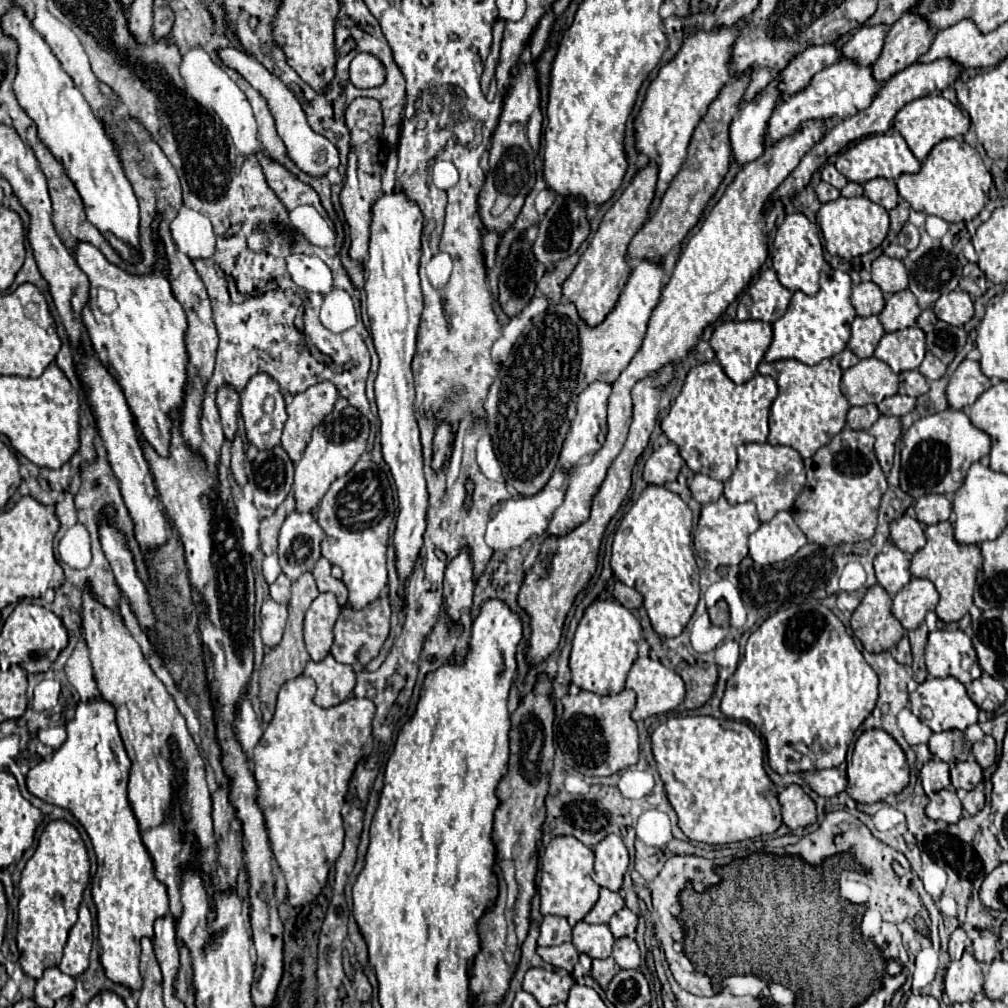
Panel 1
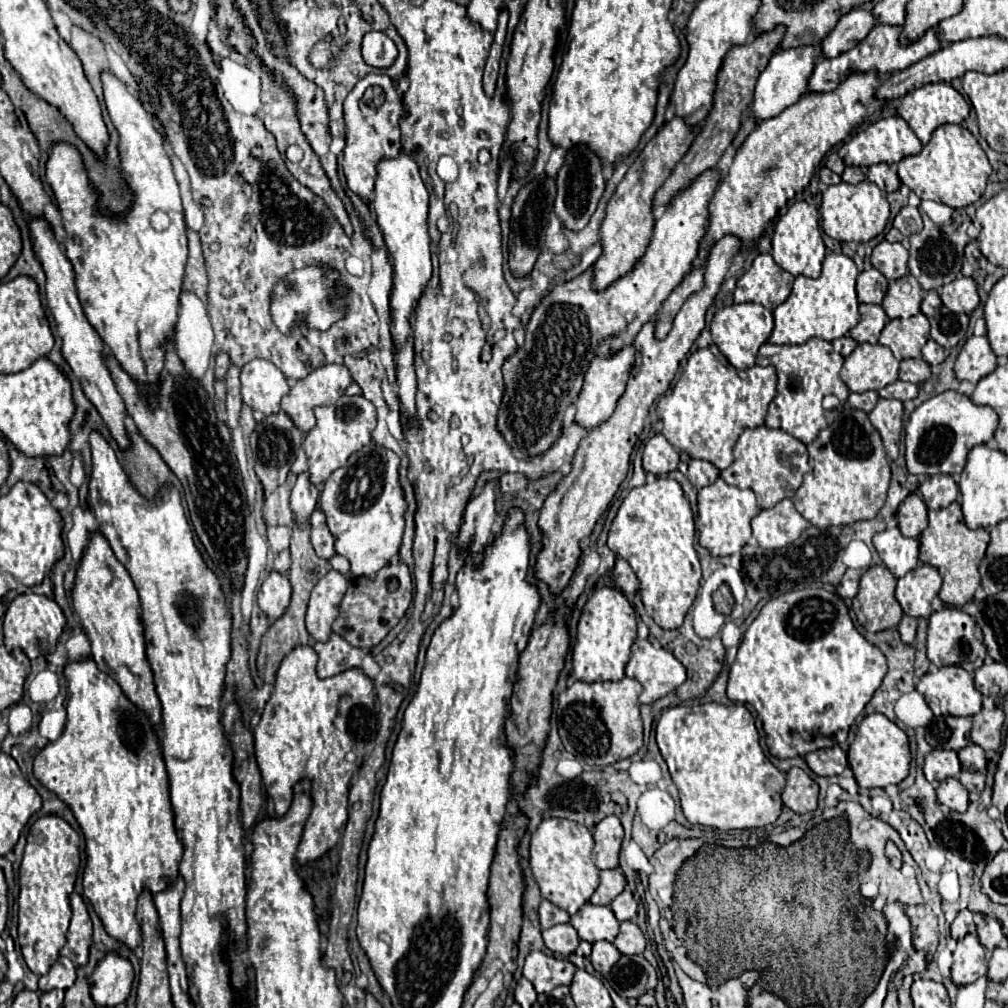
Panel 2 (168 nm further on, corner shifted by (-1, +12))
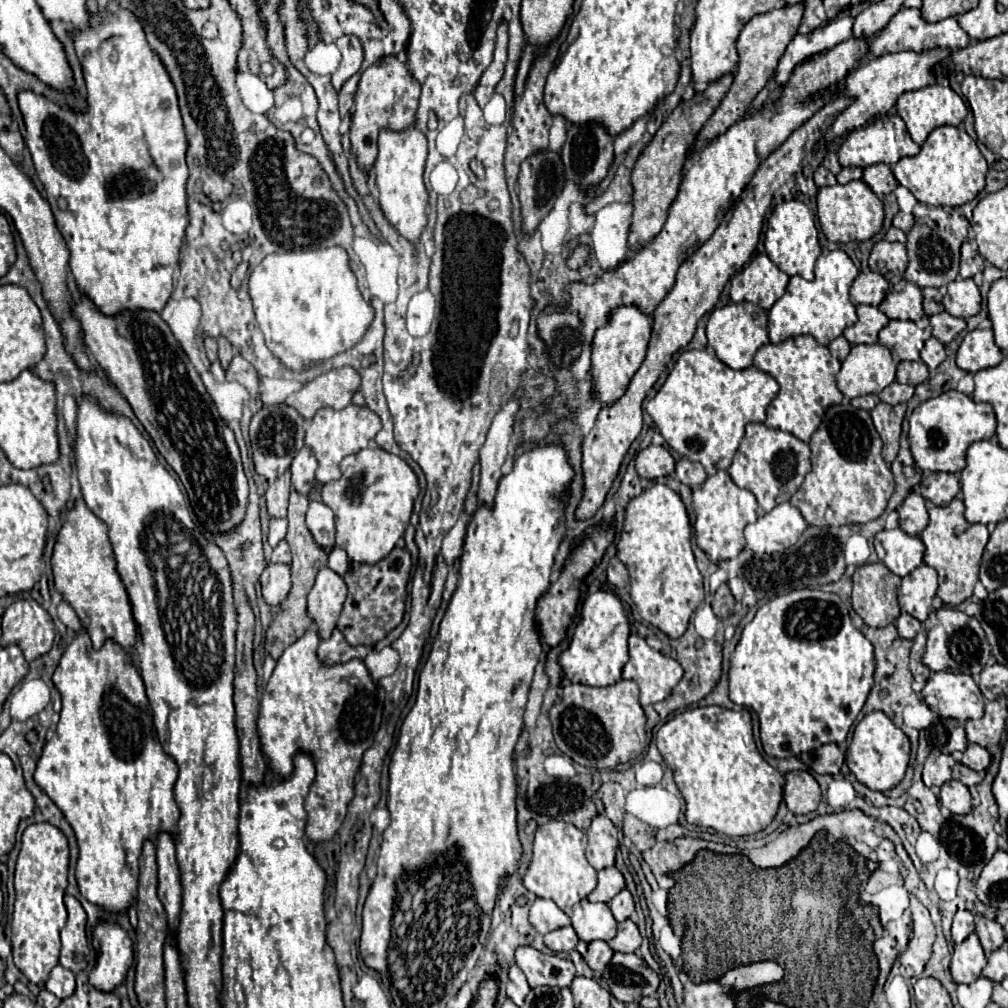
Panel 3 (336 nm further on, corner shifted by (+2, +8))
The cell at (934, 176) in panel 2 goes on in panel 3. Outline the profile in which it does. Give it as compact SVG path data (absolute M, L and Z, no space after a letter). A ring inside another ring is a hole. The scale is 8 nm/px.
M938 126L924 140L922 150L916 156L900 158L892 172L896 180L906 186L922 204L932 206L962 206L984 190L984 180L988 174L988 164L976 142L956 126Z

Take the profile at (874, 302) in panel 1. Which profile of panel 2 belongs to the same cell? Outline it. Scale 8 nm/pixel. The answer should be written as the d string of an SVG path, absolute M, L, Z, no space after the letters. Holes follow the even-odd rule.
M869 268L869 270L863 270L857 276L857 296L859 296L859 302L881 304L885 292L887 292L887 278L879 270Z

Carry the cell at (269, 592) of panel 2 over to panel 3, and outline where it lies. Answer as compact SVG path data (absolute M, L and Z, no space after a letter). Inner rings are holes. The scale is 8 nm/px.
M268 564L266 570L260 576L262 584L262 594L264 600L272 606L278 608L278 604L288 596L292 588L292 578L290 578L290 566L288 564Z

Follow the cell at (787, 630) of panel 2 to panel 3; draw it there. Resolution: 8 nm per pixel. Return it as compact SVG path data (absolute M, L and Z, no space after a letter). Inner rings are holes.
M802 588L802 590L792 590L784 596L778 596L774 600L768 600L754 616L754 620L750 624L744 626L742 630L742 636L736 644L736 650L732 652L732 658L730 658L730 700L734 704L742 704L746 708L752 708L758 718L760 718L760 740L762 740L762 748L768 756L774 756L774 758L790 758L790 756L800 756L802 752L806 750L814 750L822 744L828 744L828 742L844 742L858 712L862 710L866 698L868 698L868 692L872 688L872 680L874 680L874 648L872 644L864 638L864 634L860 630L856 630L852 626L852 620L850 620L850 614L848 614L848 608L846 604L840 600L840 596L832 594L832 592L822 592L822 590L808 590L808 588Z

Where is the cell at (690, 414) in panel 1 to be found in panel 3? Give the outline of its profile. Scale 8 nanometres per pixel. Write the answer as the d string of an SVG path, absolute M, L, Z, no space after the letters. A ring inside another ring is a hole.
M686 350L676 358L666 382L660 386L656 396L648 400L646 410L672 450L692 462L702 462L708 474L716 474L718 470L726 470L732 464L732 458L744 436L744 426L748 422L766 420L766 406L776 398L776 394L778 382L766 372L756 370L754 366L744 370L732 370L724 362L720 362L712 350Z

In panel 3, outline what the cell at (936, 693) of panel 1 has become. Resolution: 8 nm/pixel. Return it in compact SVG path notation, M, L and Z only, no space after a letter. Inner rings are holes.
M932 672L922 700L939 718L970 720L984 714L984 696L970 674Z

